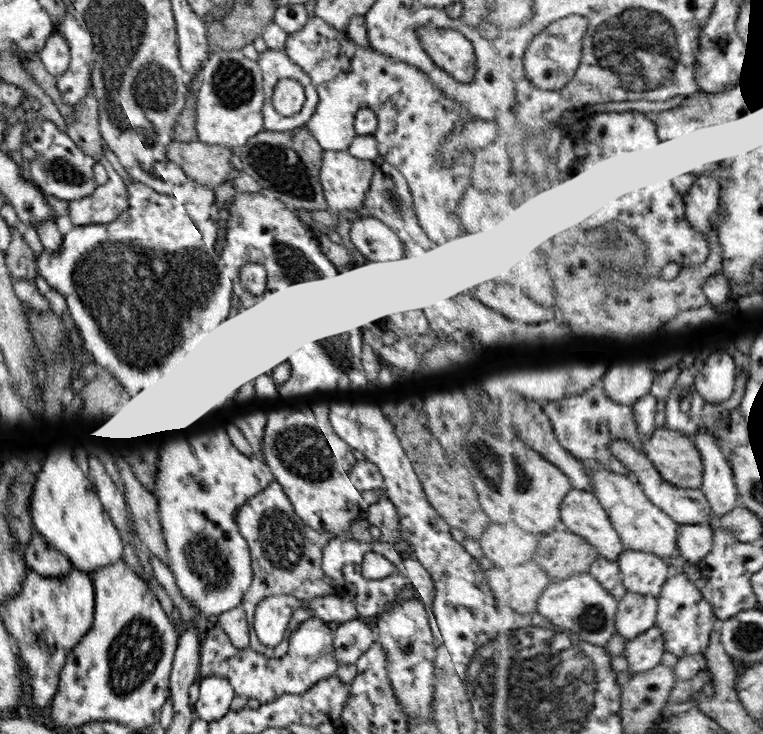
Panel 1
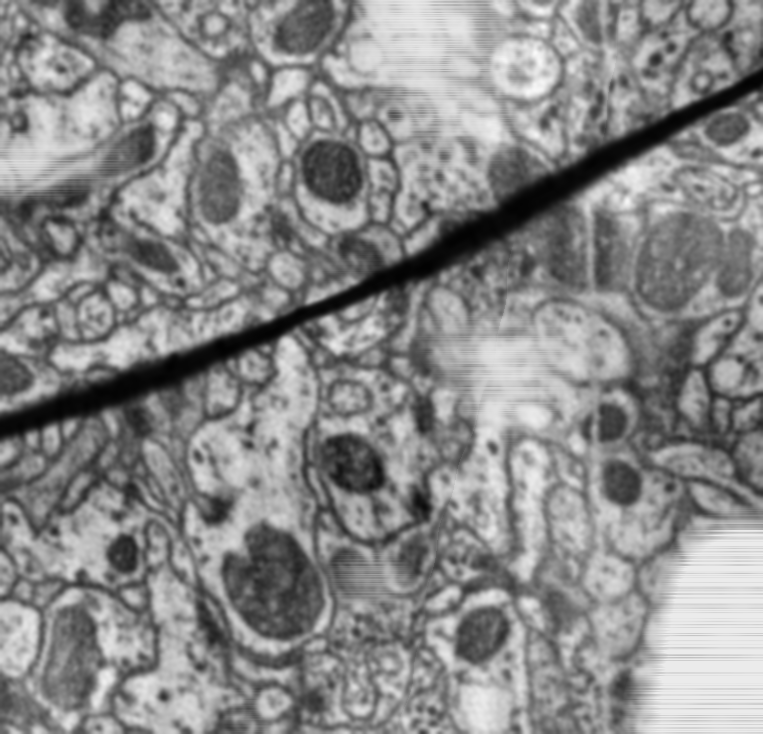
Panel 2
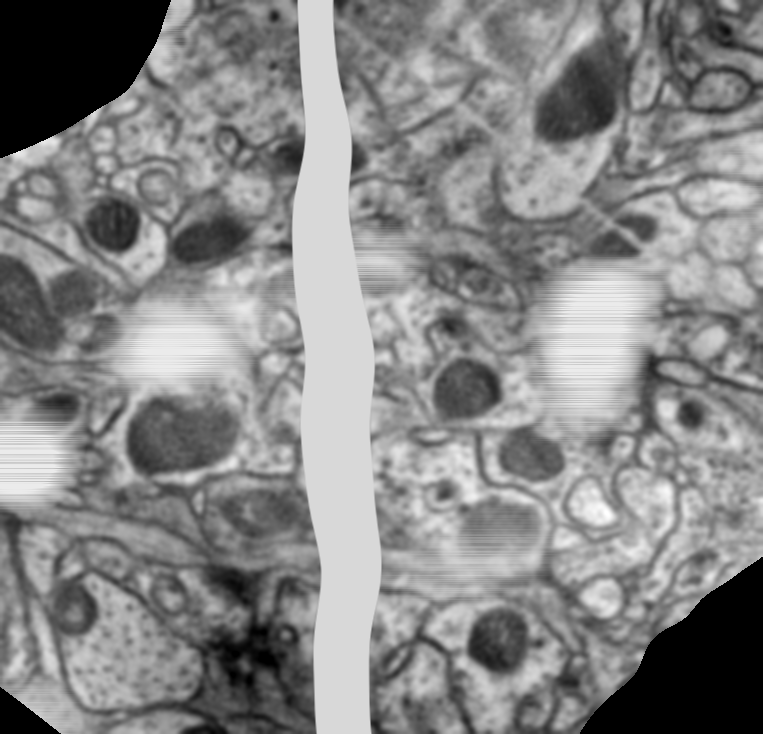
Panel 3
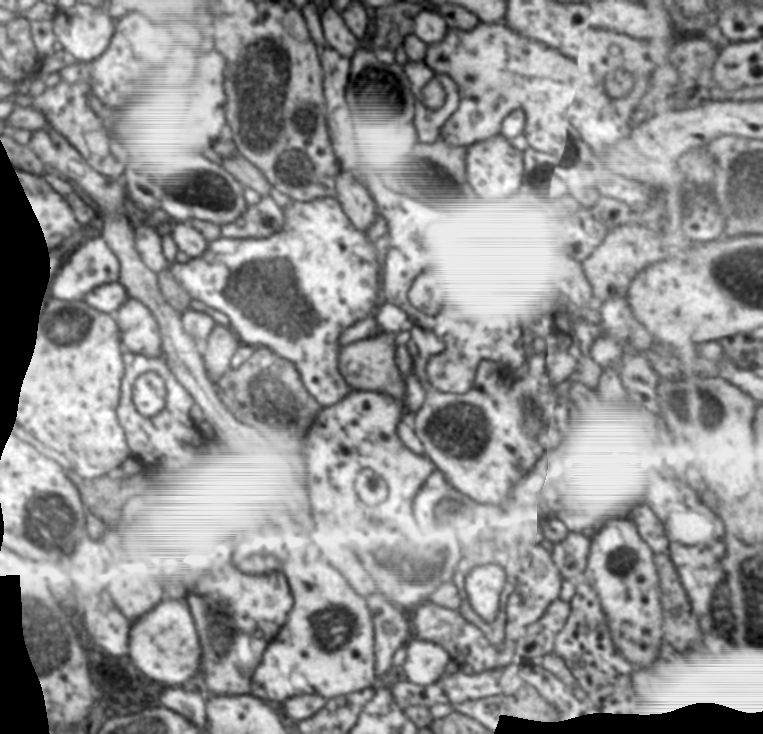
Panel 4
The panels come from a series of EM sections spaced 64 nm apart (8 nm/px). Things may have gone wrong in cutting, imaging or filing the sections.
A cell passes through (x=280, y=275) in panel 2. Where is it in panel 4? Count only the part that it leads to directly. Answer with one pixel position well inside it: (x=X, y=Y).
(x=359, y=208)

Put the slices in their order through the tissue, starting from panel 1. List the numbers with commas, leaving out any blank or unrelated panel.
1, 3, 4, 2

